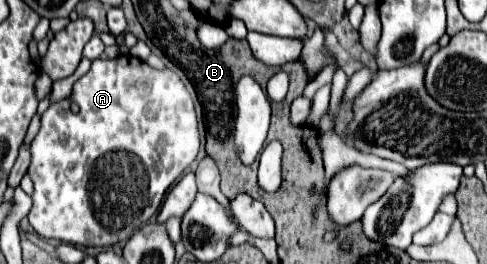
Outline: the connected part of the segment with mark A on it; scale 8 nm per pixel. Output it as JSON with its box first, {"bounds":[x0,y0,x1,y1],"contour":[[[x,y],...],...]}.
{"bounds":[27,54,199,246],"contour":[[[121,54],[113,60],[99,58],[91,64],[91,70],[73,84],[71,94],[65,100],[51,104],[45,110],[45,114],[41,116],[41,130],[31,142],[31,166],[29,166],[27,174],[33,180],[35,192],[33,192],[33,208],[27,218],[39,236],[55,238],[55,240],[75,244],[75,246],[113,246],[113,244],[125,242],[139,226],[143,226],[145,222],[149,222],[151,216],[157,214],[165,192],[181,176],[181,172],[185,168],[189,168],[189,164],[195,160],[197,152],[199,152],[199,130],[197,130],[197,116],[195,116],[193,100],[191,100],[185,84],[179,80],[179,76],[175,72],[171,72],[167,68],[165,70],[151,68],[143,60],[129,56],[129,54]]]}

